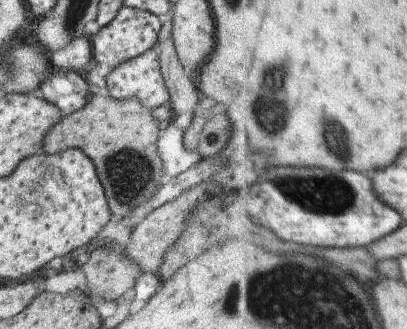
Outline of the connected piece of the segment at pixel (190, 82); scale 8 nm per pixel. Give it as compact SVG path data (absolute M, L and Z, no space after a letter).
M171 16L160 24L157 33L155 49L159 58L159 70L163 82L169 94L168 101L171 103L172 119L179 116L192 116L193 106L198 104L194 78L190 73L183 70L182 64L175 54L175 48L171 40Z

